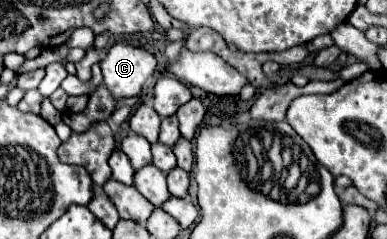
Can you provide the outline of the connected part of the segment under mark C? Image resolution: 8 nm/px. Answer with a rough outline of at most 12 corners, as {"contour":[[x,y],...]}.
{"contour":[[116,43],[100,61],[114,99],[134,97],[156,69],[146,49]]}

